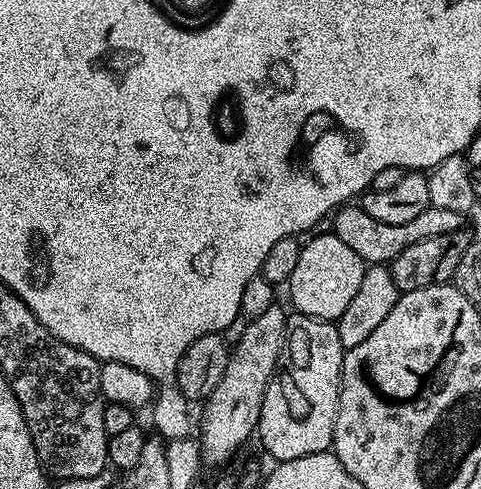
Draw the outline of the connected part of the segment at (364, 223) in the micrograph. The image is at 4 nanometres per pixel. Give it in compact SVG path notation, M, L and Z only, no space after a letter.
M345 204L335 211L331 222L331 229L338 236L338 240L343 240L352 251L358 252L358 256L366 264L390 264L402 252L406 252L410 244L418 244L418 240L461 229L462 215L450 212L446 208L429 206L426 212L418 212L418 216L414 216L414 220L410 220L404 226L395 226L382 224L382 220L374 220L374 216L370 216L358 204Z

